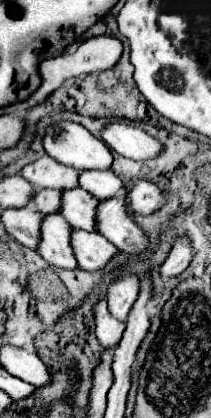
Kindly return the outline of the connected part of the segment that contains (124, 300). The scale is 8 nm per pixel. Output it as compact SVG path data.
M126 275L120 281L114 281L108 289L108 309L110 315L116 317L118 321L126 321L128 313L138 299L138 277L136 275Z

